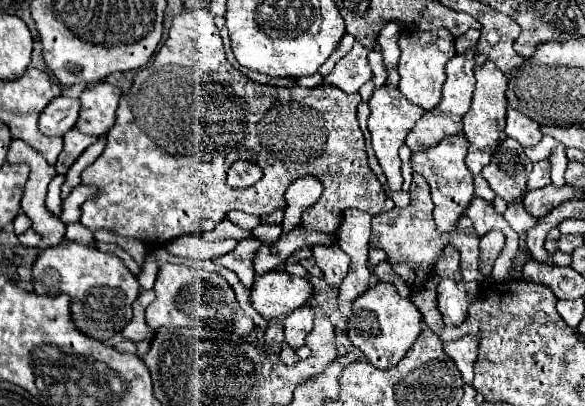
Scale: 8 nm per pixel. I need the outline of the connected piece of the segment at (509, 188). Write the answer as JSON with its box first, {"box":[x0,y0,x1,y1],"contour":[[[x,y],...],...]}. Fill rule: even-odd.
{"box":[484,138,532,202],"contour":[[[506,138],[496,154],[492,154],[492,162],[484,168],[484,178],[490,188],[504,198],[504,202],[518,202],[524,196],[528,174],[532,172],[532,162],[524,154],[520,142]]]}

